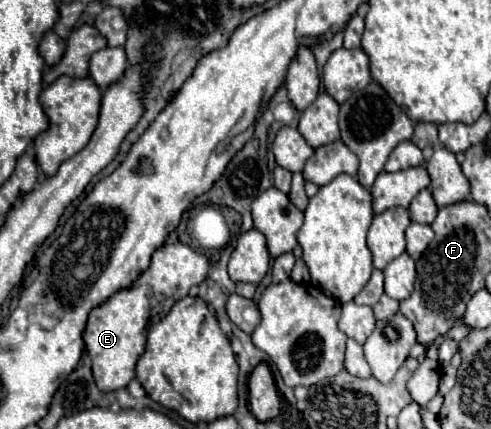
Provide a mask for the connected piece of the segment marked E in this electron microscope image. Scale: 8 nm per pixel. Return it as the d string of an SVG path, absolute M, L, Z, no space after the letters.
M186 244L162 246L152 254L152 264L138 280L110 300L100 304L90 312L88 326L84 330L86 352L92 358L92 372L96 386L102 392L114 392L126 388L128 382L136 376L136 362L146 346L146 332L150 320L164 318L172 304L188 294L192 286L198 286L208 272L208 260L204 254L198 254Z

